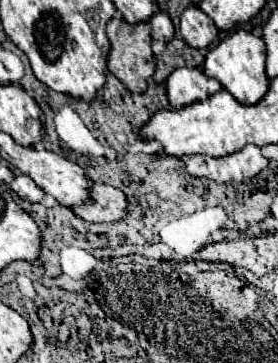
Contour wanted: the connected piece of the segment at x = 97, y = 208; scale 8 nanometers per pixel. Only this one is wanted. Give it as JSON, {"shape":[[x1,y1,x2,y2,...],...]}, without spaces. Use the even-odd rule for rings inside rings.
{"shape":[[93,183,91,201,85,201,83,205,71,207,71,211,77,217,81,217,85,221,93,221,93,223,117,221,127,211,127,199,125,199,123,191,119,191,111,185]]}

